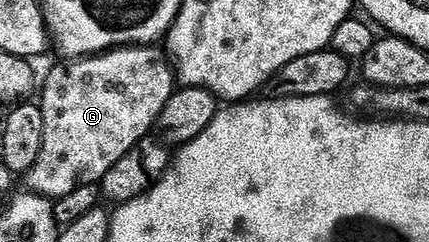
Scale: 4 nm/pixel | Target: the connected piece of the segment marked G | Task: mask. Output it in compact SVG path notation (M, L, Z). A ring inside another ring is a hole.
M124 46L121 48L112 48L109 52L100 52L93 56L85 56L82 58L71 58L67 64L59 64L47 76L47 81L42 81L41 92L43 88L43 100L41 99L41 107L43 117L45 118L45 142L41 146L41 155L37 158L37 162L33 162L33 170L25 173L27 180L26 187L30 191L36 192L38 196L45 196L48 200L56 202L63 196L74 192L75 188L85 187L87 185L98 185L105 174L109 174L109 170L115 163L121 162L121 158L125 158L125 154L129 154L129 150L133 150L133 146L137 146L137 142L148 139L152 135L156 122L161 118L161 110L165 110L165 106L169 102L169 98L177 90L177 73L164 49L159 46Z

